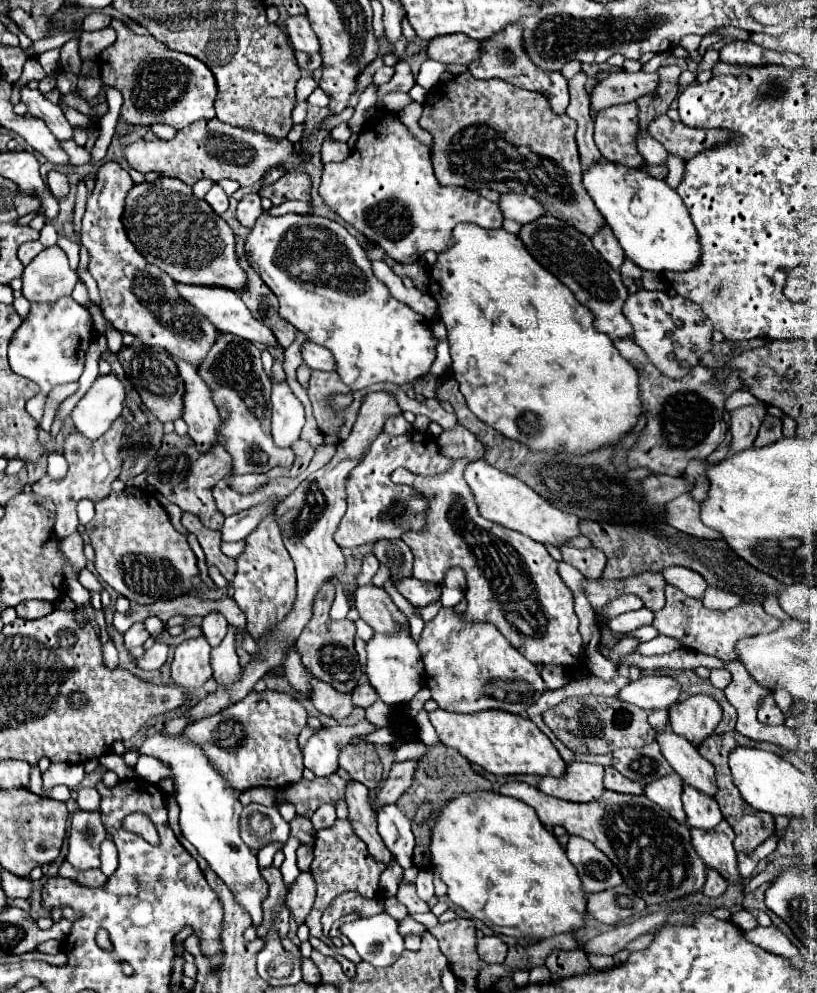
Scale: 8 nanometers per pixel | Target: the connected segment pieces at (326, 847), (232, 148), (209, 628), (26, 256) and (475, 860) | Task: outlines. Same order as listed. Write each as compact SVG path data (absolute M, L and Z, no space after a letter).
M336 819L336 823L328 829L322 829L316 833L316 843L314 843L314 861L312 861L312 875L318 883L318 895L316 895L316 901L314 901L314 907L310 911L310 915L306 917L306 925L310 927L310 935L316 935L320 937L324 943L328 943L336 953L344 955L346 959L350 959L352 963L358 963L354 961L356 957L356 951L354 947L350 945L350 941L344 937L344 947L336 949L332 945L332 941L328 941L330 937L326 937L322 933L322 913L326 911L328 907L328 901L332 901L338 893L346 893L346 891L358 891L362 897L376 897L378 895L378 879L382 875L382 871L386 869L386 865L378 863L370 853L368 853L368 847L364 845L364 841L354 833L352 825L348 819Z
M214 117L206 121L204 119L196 121L180 129L178 135L170 141L148 137L148 141L140 139L132 145L126 145L124 157L134 169L142 173L158 171L166 177L178 177L188 185L194 185L198 179L218 181L226 177L238 181L242 187L250 187L260 183L264 175L272 169L284 169L286 173L290 173L292 169L302 167L310 155L296 151L294 143L290 143L288 139L276 139L264 133L254 133L240 127L224 125Z
M212 611L212 613L208 613L208 615L204 617L204 621L202 621L202 631L204 631L206 641L208 641L212 647L216 647L216 645L220 645L220 641L224 639L224 635L226 635L226 631L228 631L228 623L226 623L226 619L224 619L222 613Z
M26 241L26 243L22 243L20 249L18 249L18 259L20 259L24 265L28 265L42 249L44 249L44 245L42 245L40 241Z
M496 791L460 793L460 797L446 801L434 817L430 831L430 853L430 867L446 883L448 899L472 917L484 921L494 933L546 939L558 933L576 931L584 923L586 895L582 891L576 867L568 861L556 837L550 835L550 831L540 823L534 809L524 801L500 795Z

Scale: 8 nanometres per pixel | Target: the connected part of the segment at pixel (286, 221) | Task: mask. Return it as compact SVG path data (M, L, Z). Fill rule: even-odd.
M262 213L246 239L244 251L254 271L278 297L280 317L308 335L310 341L332 351L336 357L336 373L352 391L384 381L406 385L428 373L436 357L436 339L430 333L428 321L408 305L390 297L388 289L374 277L366 249L340 223L320 215L288 213L272 217ZM324 273L332 273L332 277L338 273L338 281L330 281L332 277Z

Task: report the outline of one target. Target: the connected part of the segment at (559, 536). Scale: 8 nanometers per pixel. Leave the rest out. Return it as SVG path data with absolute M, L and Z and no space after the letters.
M484 459L470 461L464 469L464 479L476 497L480 515L488 521L494 521L494 523L500 523L502 527L520 531L538 543L552 543L556 547L560 547L564 541L580 535L580 531L578 531L580 519L576 515L564 513L558 507L550 505L538 493L528 489L528 485L524 485L520 479L488 465Z

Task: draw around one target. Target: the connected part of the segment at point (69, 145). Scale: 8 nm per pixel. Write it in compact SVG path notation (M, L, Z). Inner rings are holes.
M60 141L60 147L68 153L72 165L84 165L90 161L90 153L84 147L78 147L74 141Z

